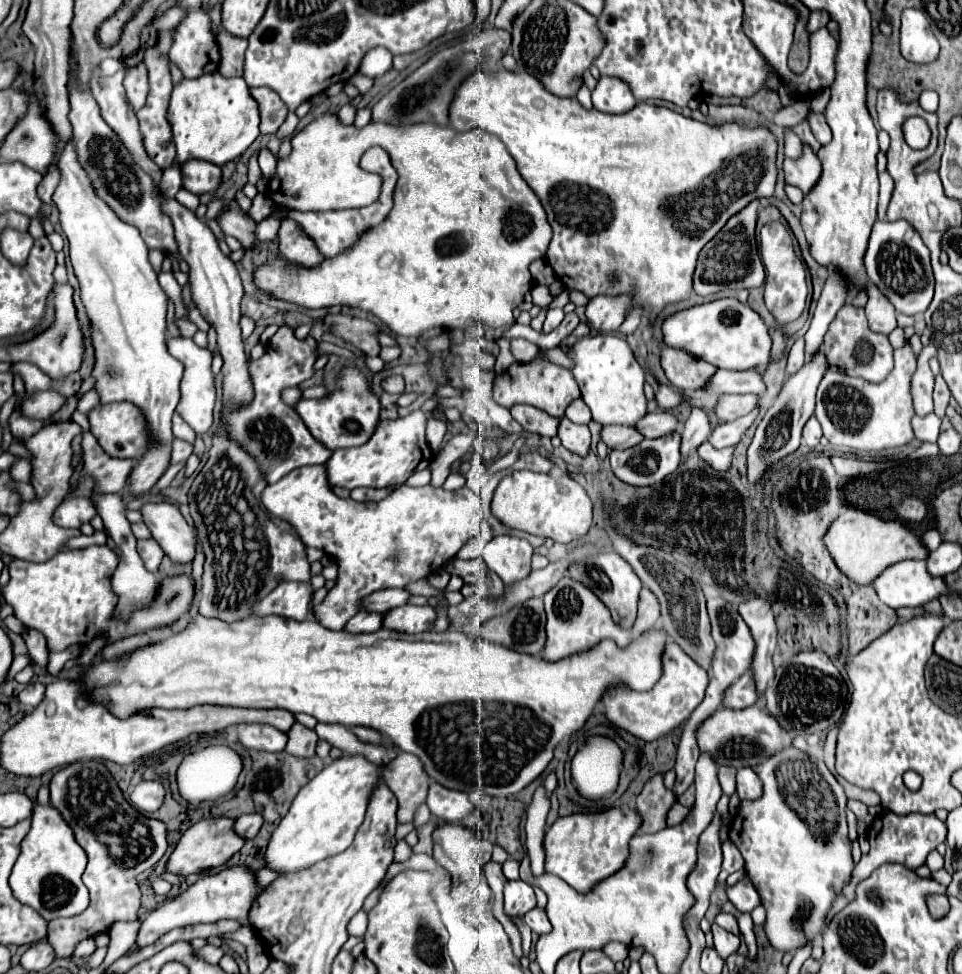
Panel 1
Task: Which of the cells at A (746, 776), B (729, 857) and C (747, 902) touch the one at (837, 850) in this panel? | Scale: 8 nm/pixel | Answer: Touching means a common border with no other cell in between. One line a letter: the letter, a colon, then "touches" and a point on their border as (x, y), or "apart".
A: touches (761, 786)
B: touches (738, 851)
C: touches (755, 888)

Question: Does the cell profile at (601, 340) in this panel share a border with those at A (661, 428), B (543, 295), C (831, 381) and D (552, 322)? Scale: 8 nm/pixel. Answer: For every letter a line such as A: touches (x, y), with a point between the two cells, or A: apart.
A: touches (640, 418)
B: apart
C: apart
D: apart

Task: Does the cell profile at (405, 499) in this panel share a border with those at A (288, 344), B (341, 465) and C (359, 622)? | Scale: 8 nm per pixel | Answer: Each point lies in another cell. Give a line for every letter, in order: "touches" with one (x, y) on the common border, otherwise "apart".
A: touches (295, 469)
B: touches (327, 476)
C: touches (350, 618)

